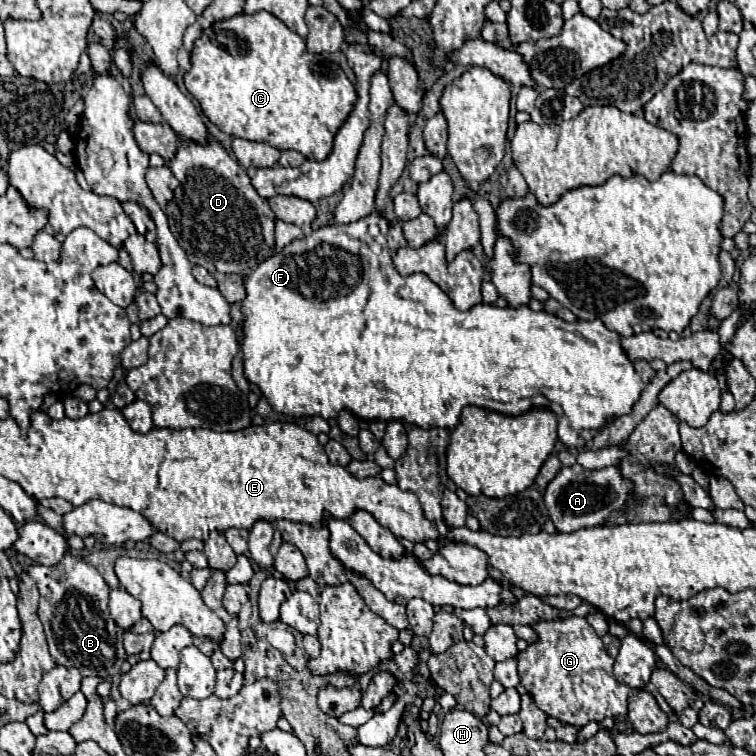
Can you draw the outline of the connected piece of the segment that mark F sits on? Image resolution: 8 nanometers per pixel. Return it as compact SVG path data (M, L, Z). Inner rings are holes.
M372 212L370 216L352 222L352 224L330 224L322 226L308 236L290 242L284 250L266 258L250 276L244 278L246 298L242 300L242 366L244 376L256 384L262 394L266 396L268 404L286 416L320 416L324 420L336 418L340 410L350 410L358 418L364 420L404 420L408 424L416 424L420 428L446 428L452 430L458 424L460 412L464 406L474 404L486 410L494 410L506 416L520 416L526 414L530 408L550 408L558 416L558 440L568 448L580 448L586 444L586 432L596 434L600 432L610 420L630 414L634 402L640 398L644 390L644 382L640 374L634 370L634 364L626 356L624 348L620 346L620 334L610 332L600 320L586 322L564 322L548 312L534 312L528 306L520 308L496 308L492 304L478 304L466 312L454 308L452 300L426 276L426 274L412 274L402 278L390 258L384 230L388 230L388 222L378 214Z

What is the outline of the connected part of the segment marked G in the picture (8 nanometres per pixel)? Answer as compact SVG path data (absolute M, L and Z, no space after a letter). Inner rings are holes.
M572 616L566 620L540 620L532 624L532 628L538 634L538 642L530 644L516 658L520 682L536 700L540 710L560 722L580 728L592 720L600 722L608 716L626 720L628 698L634 690L616 682L612 672L614 658L608 656L600 636L584 618Z

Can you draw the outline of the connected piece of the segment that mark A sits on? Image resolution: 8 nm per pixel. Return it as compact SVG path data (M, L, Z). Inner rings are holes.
M574 464L568 468L564 466L556 474L556 478L548 484L544 494L544 504L558 532L576 532L578 528L604 524L610 512L622 510L626 506L630 492L632 492L632 482L622 478L618 468L608 466L602 470L584 470L580 464Z

